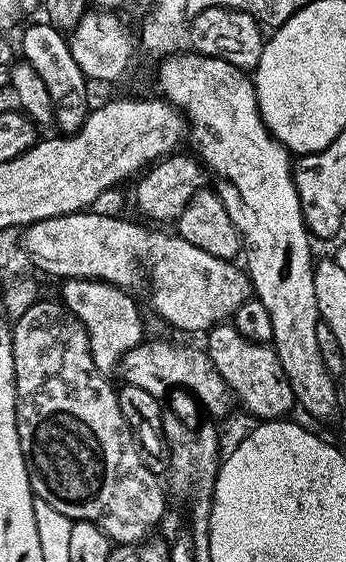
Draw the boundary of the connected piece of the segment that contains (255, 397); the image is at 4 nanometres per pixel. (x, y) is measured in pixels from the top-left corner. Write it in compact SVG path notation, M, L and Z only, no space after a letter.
M216 329L207 336L206 350L213 365L222 373L226 385L232 390L235 402L240 403L256 418L256 421L284 421L289 418L298 404L294 389L282 369L275 346L263 343L252 343L242 337L235 329Z

